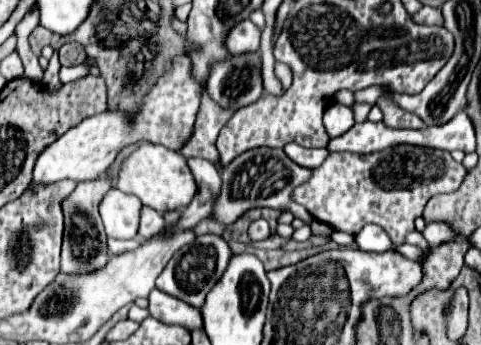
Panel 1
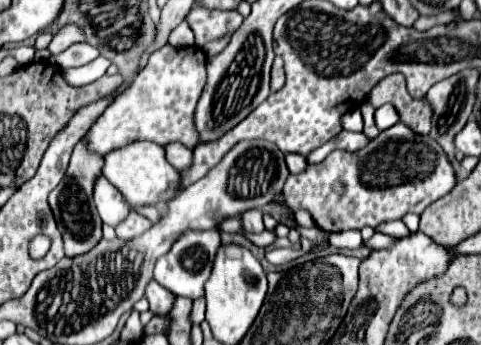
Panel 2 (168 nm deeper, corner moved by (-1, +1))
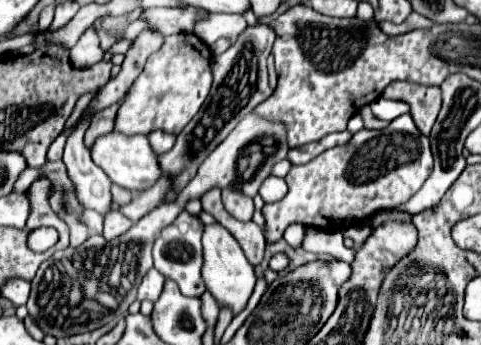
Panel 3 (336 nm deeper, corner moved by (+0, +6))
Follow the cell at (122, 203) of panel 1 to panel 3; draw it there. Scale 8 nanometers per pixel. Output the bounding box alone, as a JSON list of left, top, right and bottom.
[63,108,111,214]

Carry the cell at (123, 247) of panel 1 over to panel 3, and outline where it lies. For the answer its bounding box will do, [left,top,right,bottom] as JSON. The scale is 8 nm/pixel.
[79,210,103,234]

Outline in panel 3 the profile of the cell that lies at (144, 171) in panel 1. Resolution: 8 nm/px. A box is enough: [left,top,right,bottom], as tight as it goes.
[91,132,161,192]

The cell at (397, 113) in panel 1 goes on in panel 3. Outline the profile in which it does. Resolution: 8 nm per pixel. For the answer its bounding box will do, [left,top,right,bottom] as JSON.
[383,82,441,136]

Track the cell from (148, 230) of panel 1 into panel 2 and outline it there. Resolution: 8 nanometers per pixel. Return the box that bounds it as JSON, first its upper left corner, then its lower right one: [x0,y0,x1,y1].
[116,211,152,241]

